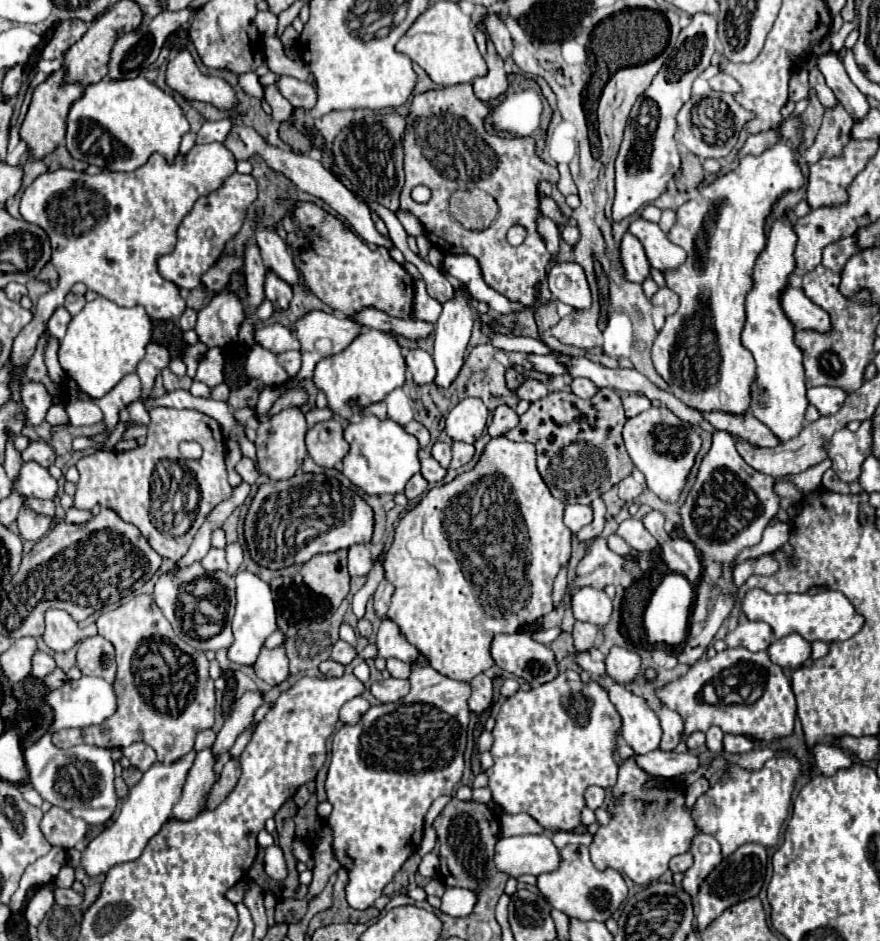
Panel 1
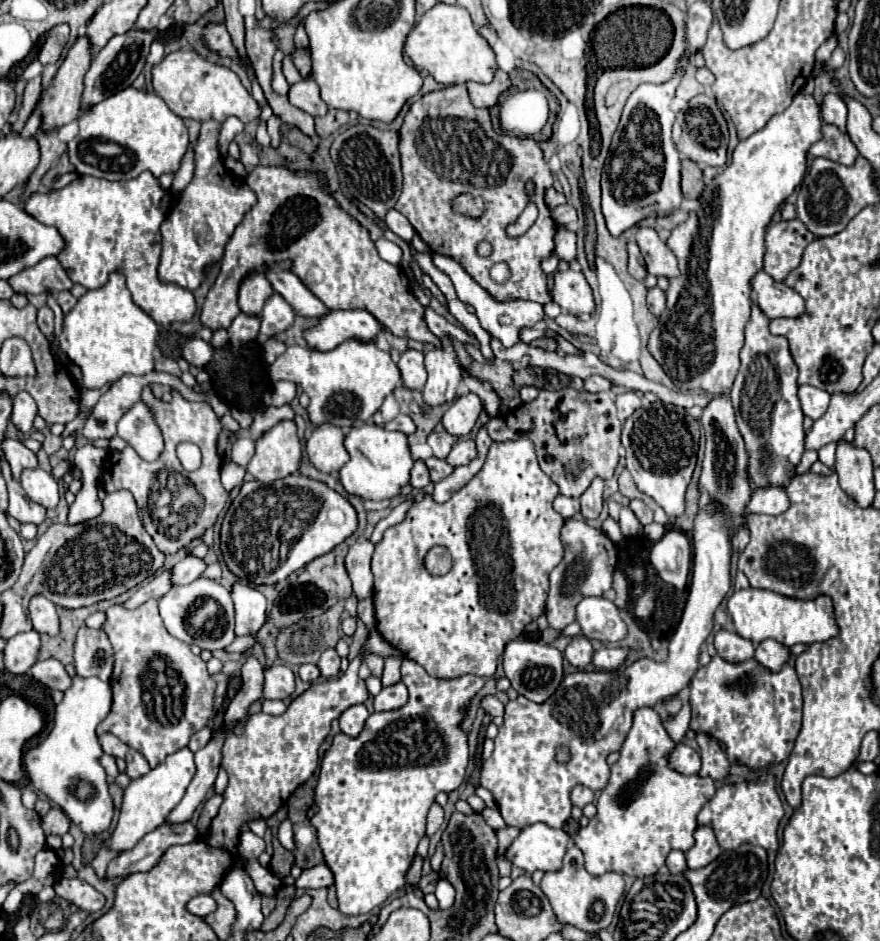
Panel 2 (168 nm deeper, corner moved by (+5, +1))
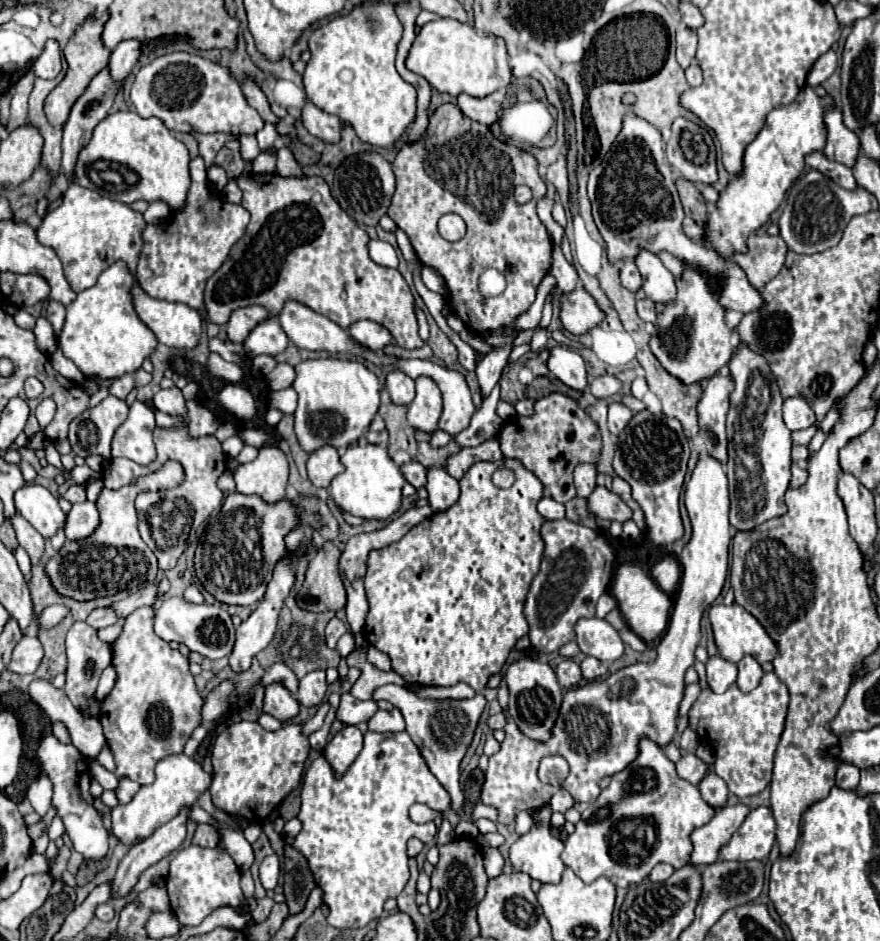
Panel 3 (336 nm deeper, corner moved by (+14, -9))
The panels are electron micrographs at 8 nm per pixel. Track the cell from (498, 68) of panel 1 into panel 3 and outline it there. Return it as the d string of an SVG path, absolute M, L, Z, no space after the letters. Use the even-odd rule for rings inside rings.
M497 90L485 98L473 98L469 94L461 94L457 98L457 106L461 108L461 112L475 120L481 122L485 126L491 126L499 120L499 112L503 108L503 100L505 100L505 90Z

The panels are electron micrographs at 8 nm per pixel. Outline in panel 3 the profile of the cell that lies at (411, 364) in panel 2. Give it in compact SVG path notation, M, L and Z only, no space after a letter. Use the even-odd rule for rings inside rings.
M393 370L393 372L387 374L385 388L389 390L391 400L395 404L401 404L401 406L407 406L413 400L413 394L415 394L415 382L413 382L413 378L409 378L407 374L403 374L399 370Z

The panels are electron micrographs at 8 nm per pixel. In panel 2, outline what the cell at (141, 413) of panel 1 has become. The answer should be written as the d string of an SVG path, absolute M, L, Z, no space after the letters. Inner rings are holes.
M136 402L118 422L118 436L126 440L144 460L156 460L164 448L160 428L154 424L150 410Z

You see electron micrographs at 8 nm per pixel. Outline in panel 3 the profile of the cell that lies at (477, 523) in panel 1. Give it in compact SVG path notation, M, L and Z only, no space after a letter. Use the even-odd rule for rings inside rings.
M503 458L501 462L477 462L459 484L461 496L449 510L431 514L421 524L413 526L399 542L369 554L365 576L369 614L363 636L371 646L391 658L393 670L409 684L453 686L467 682L475 690L483 690L489 676L501 672L515 642L529 630L523 604L545 548L539 534L545 520L537 514L543 486L535 474L511 458ZM497 468L513 470L515 482L511 488L503 490L491 482Z

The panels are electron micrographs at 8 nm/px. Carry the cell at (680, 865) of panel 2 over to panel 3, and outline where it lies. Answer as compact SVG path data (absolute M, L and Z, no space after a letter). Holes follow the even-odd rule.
M657 864L657 866L651 870L649 880L651 880L651 882L665 882L673 872L675 872L673 866L669 866L669 864Z

